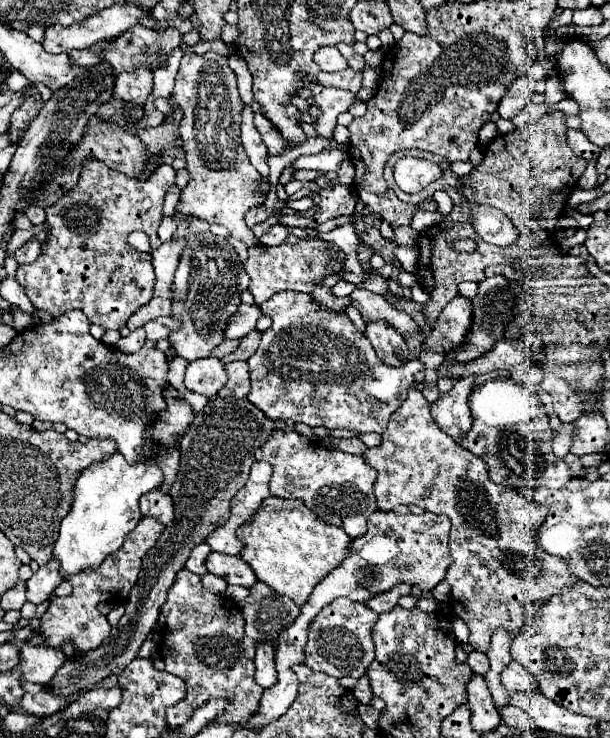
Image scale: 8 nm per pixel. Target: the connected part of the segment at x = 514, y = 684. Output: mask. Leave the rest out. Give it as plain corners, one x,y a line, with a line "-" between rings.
512,661
508,663
508,667
502,671
502,685
508,691
536,691
536,679
532,679
532,675
528,675
528,671

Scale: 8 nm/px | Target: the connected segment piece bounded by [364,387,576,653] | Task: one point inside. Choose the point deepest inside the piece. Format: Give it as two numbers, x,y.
499,576

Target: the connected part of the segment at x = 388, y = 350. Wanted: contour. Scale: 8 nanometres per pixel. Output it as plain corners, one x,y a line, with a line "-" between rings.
366,321
364,335
376,349
380,361
384,361
386,365
398,367
410,359
410,351
404,337
386,321

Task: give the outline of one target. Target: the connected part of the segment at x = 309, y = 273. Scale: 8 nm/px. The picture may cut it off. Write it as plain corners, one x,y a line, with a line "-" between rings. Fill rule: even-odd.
321,239
299,241
296,245
276,245
276,247
266,247
266,245
256,245
252,249
248,249
248,259
244,261
246,273
250,277
250,287
248,291
254,295
254,303
262,305
270,295
292,289
292,291
304,291
310,293
316,301
322,301
324,307
332,307
332,311
344,311
344,307
348,307
348,299
346,297
334,297
330,293
330,289
318,287
312,289
312,283
318,281
324,275
333,274
328,263
330,259
338,259
342,263
342,271
346,271
344,266
344,253
331,242
-
333,250
333,257
330,256
330,251

